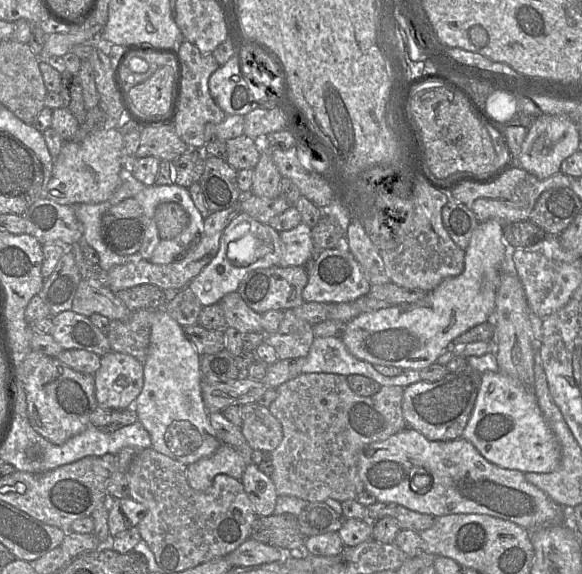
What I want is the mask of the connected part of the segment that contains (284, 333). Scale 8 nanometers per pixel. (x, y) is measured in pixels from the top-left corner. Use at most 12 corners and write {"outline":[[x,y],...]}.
{"outline":[[286,310],[266,334],[281,360],[306,358],[313,325]]}

